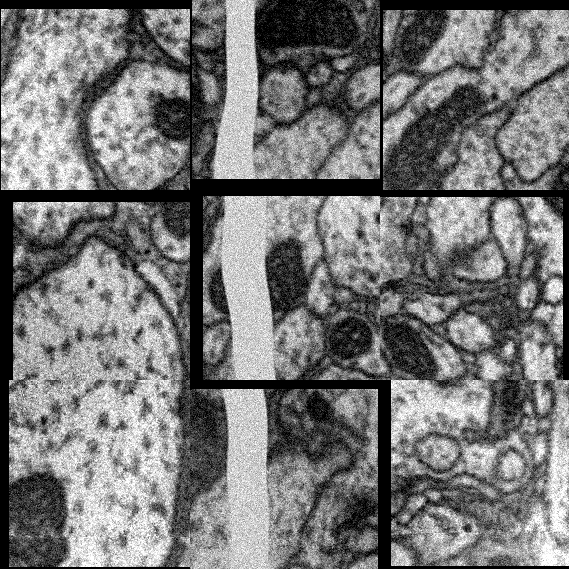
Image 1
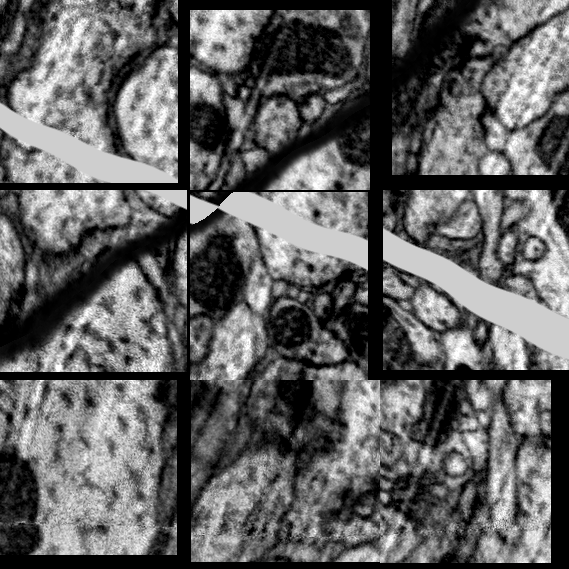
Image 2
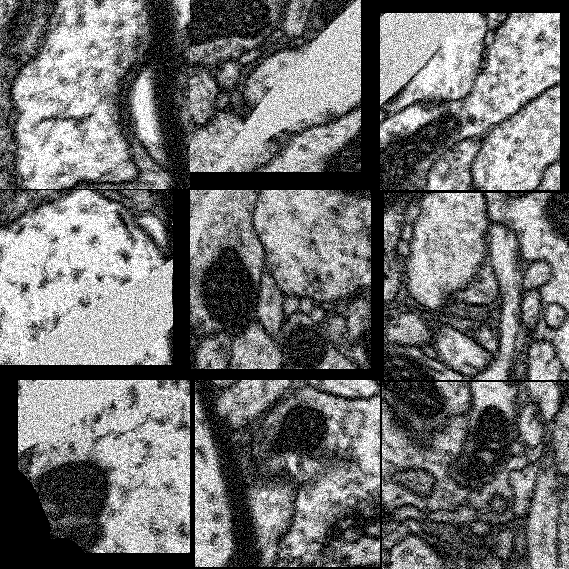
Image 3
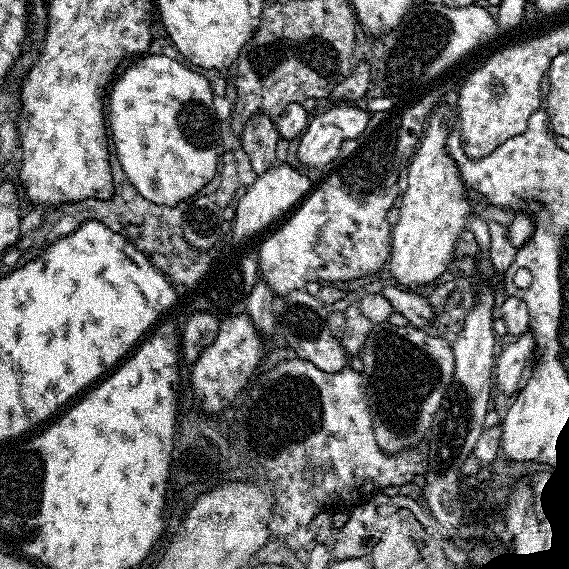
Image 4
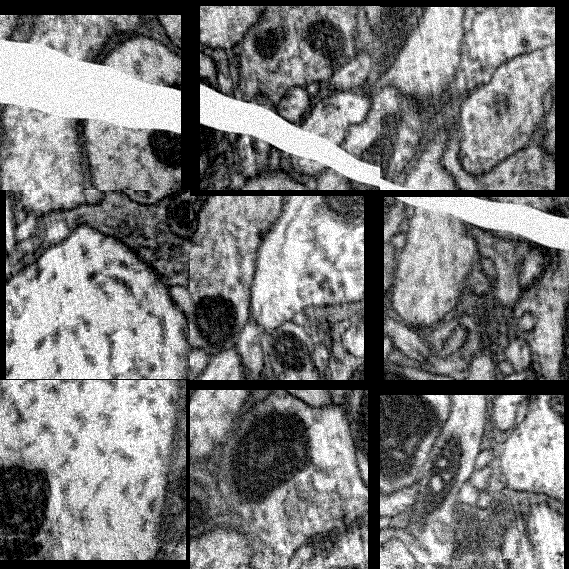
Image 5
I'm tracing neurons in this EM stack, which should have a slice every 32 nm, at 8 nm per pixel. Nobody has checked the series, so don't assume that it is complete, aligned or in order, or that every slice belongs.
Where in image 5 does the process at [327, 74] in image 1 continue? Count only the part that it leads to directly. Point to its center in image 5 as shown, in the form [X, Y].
[296, 103]

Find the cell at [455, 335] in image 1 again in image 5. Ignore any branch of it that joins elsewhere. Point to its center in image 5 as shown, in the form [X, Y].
[409, 343]

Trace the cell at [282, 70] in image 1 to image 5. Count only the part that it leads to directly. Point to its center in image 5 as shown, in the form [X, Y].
[253, 148]

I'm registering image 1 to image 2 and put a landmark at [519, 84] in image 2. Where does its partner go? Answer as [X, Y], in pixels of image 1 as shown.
[529, 136]

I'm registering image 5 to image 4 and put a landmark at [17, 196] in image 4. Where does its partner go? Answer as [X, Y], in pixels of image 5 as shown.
[12, 208]

